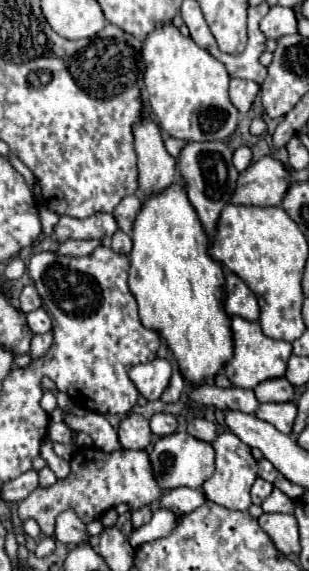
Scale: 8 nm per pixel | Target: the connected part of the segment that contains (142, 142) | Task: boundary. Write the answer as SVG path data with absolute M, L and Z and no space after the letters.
M141 114L133 126L133 138L139 168L139 188L145 192L145 196L171 186L177 180L175 158L165 150L161 128Z

